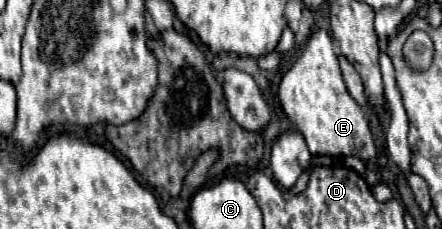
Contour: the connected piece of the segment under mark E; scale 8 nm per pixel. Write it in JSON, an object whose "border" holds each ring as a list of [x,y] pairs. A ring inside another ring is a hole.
{"border":[[[319,29],[309,37],[303,55],[281,79],[279,99],[283,111],[297,125],[313,155],[355,155],[363,161],[371,161],[377,157],[369,121],[365,117],[365,111],[357,105],[357,101],[353,101],[343,83],[339,61],[333,51],[333,41],[327,31]]]}

